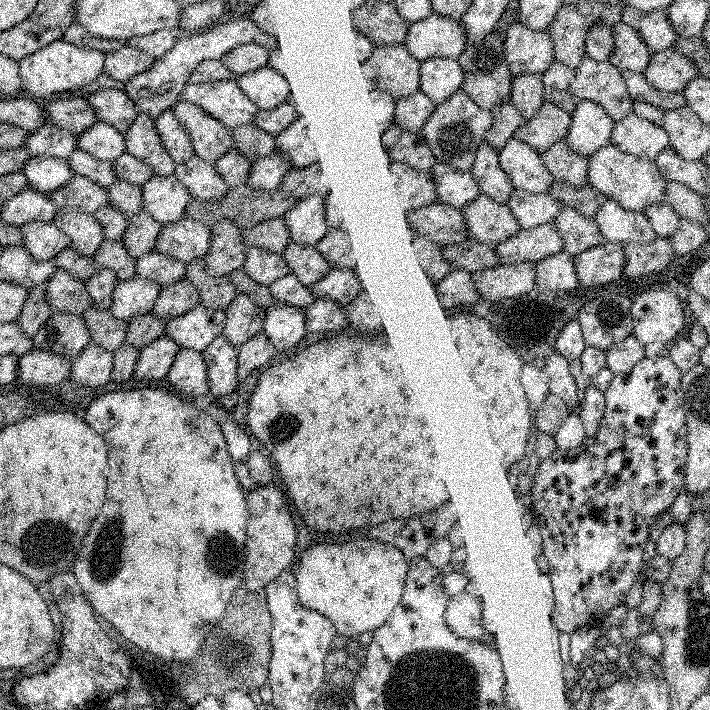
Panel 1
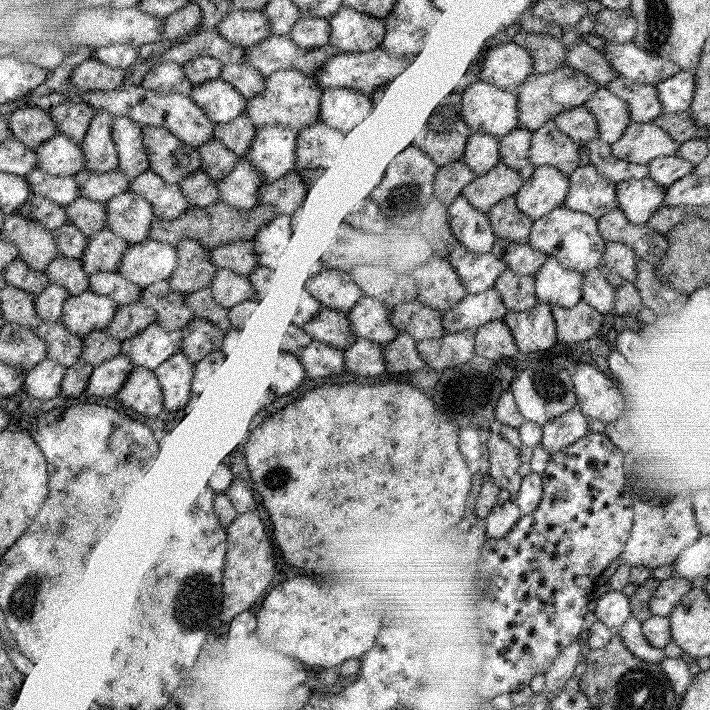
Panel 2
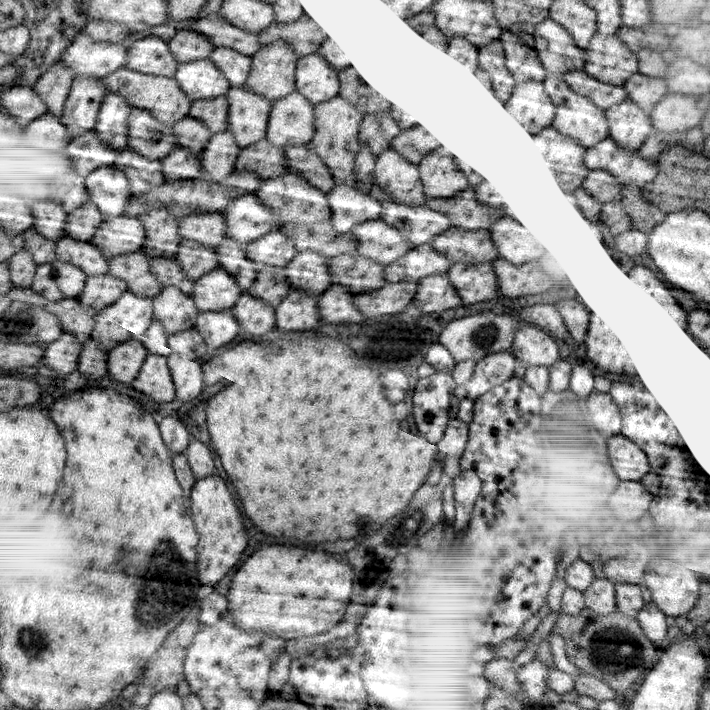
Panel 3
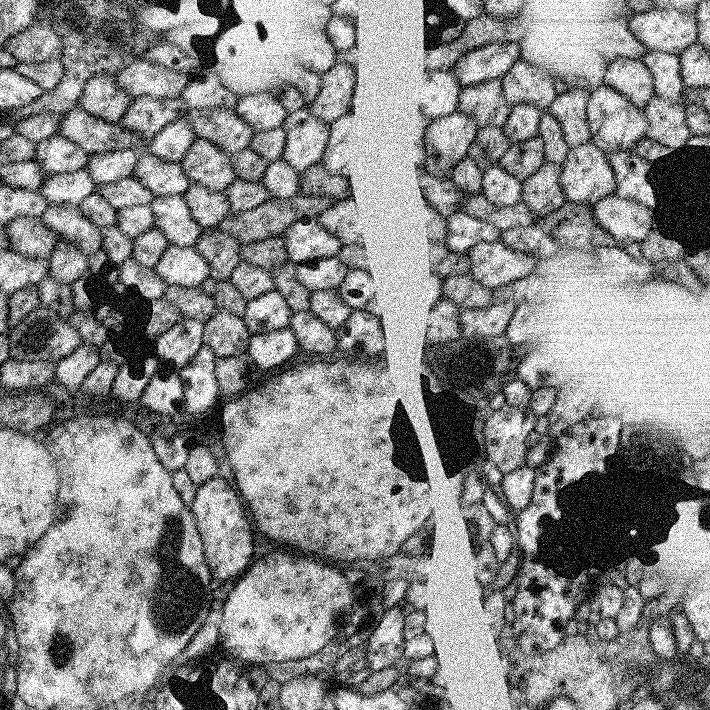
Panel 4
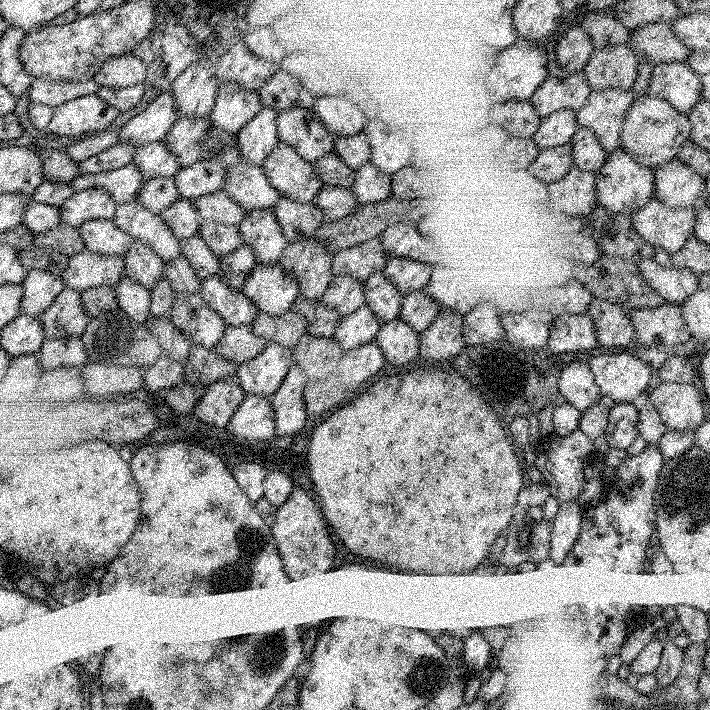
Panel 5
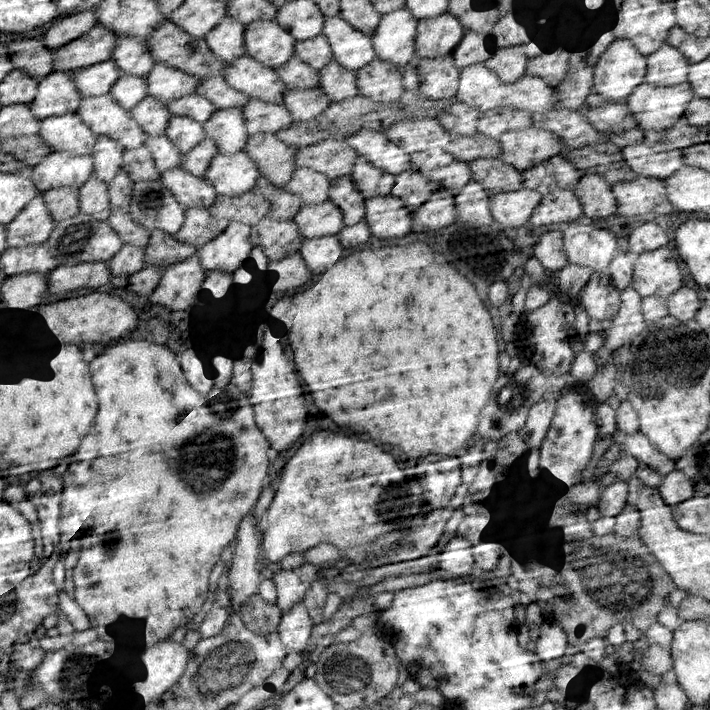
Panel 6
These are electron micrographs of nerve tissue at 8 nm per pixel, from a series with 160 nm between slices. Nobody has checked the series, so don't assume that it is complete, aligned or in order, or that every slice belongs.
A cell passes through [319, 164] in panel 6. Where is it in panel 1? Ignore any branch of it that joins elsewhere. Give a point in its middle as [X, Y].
[272, 236]

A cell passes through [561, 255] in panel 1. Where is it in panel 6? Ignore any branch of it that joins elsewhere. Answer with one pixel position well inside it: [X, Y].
[561, 207]

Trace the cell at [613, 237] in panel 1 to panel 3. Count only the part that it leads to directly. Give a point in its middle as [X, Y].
[517, 244]

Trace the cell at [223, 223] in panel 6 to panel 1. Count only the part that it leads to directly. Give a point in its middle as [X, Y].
[175, 301]

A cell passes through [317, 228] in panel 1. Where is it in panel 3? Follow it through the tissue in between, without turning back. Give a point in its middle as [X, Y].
[246, 219]

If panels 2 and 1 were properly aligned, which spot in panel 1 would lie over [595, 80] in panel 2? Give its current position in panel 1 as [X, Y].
[626, 3]

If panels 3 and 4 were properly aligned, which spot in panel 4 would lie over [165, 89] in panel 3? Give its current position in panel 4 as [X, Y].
[209, 126]

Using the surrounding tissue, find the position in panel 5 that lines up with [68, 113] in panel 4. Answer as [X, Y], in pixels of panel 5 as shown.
[145, 132]

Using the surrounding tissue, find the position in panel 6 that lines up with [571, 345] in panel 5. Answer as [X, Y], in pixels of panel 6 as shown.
[544, 224]

